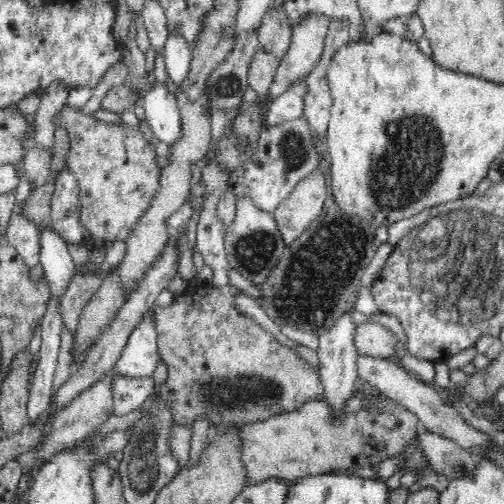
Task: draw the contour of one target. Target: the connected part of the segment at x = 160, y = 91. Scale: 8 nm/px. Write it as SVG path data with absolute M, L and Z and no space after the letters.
M156 81L143 94L147 124L155 137L170 144L180 136L180 114L177 99L168 92L168 87Z

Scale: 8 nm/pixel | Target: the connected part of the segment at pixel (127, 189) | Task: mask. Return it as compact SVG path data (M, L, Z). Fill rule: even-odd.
M65 106L61 112L53 122L65 126L71 140L67 166L81 188L81 223L91 232L91 240L85 245L89 249L93 238L102 239L107 244L124 241L132 224L148 208L158 190L158 155L140 128L99 121L78 108Z

